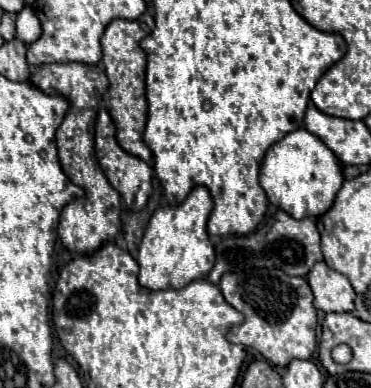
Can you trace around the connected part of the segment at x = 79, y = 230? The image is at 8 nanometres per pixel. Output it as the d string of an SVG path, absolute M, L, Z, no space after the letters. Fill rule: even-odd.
M68 62L68 64L42 64L30 74L30 82L34 86L38 86L46 94L60 94L70 104L64 122L56 130L58 158L64 174L76 186L80 186L86 192L86 196L62 210L58 236L68 250L82 252L82 254L90 254L98 250L104 242L116 238L122 230L122 222L120 222L122 198L110 186L108 178L100 170L100 164L96 162L94 156L94 124L98 116L100 98L96 94L96 80L88 78L88 70L96 70L96 66L82 64L82 62Z

